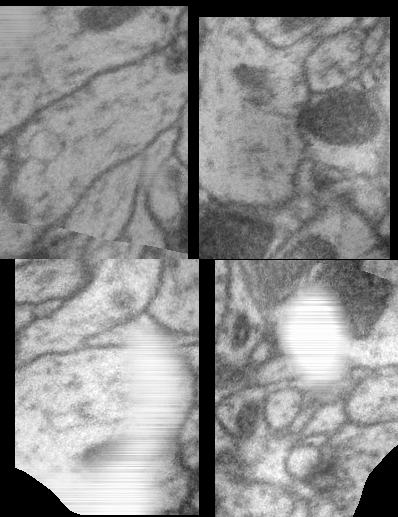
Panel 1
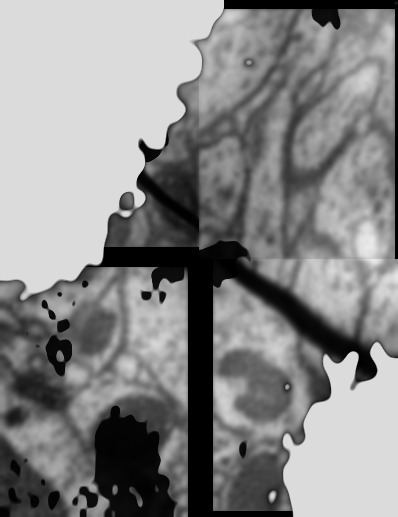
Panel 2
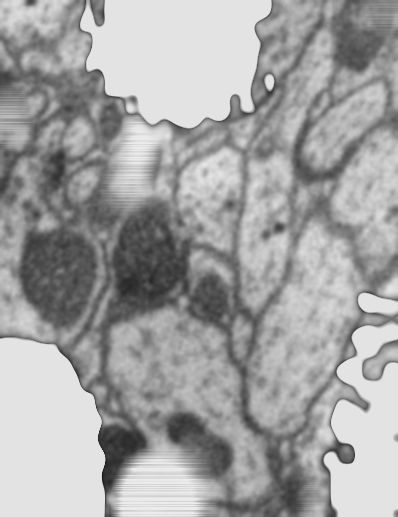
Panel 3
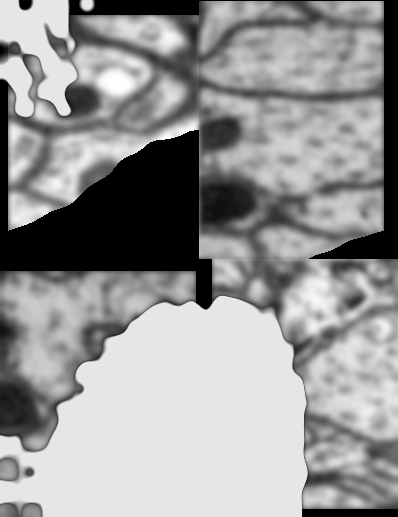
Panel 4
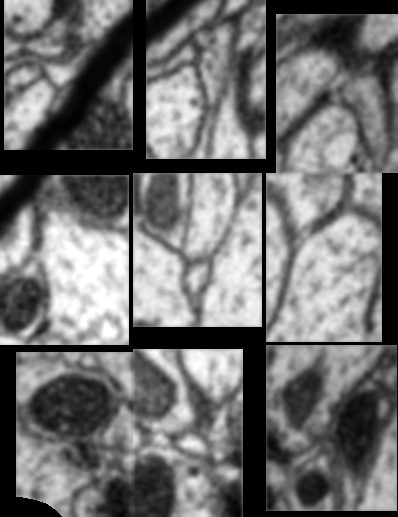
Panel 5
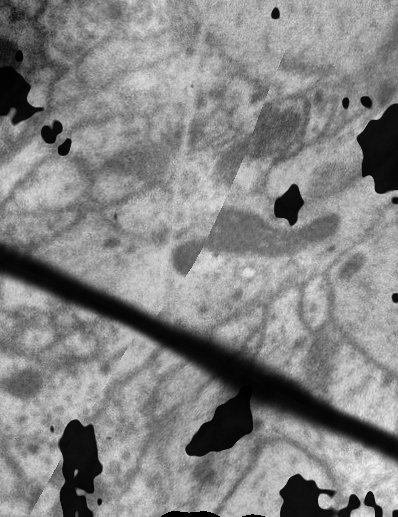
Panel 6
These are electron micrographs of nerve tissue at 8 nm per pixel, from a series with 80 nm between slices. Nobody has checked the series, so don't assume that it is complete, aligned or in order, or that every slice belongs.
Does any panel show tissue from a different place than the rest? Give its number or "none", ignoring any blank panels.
6

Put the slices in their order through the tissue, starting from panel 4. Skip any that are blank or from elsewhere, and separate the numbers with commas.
4, 5, 2, 3, 1

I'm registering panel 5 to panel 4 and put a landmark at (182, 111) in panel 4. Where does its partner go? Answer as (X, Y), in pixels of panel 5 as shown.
(393, 99)

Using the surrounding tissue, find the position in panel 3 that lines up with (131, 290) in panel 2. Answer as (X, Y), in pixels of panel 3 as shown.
(107, 326)

